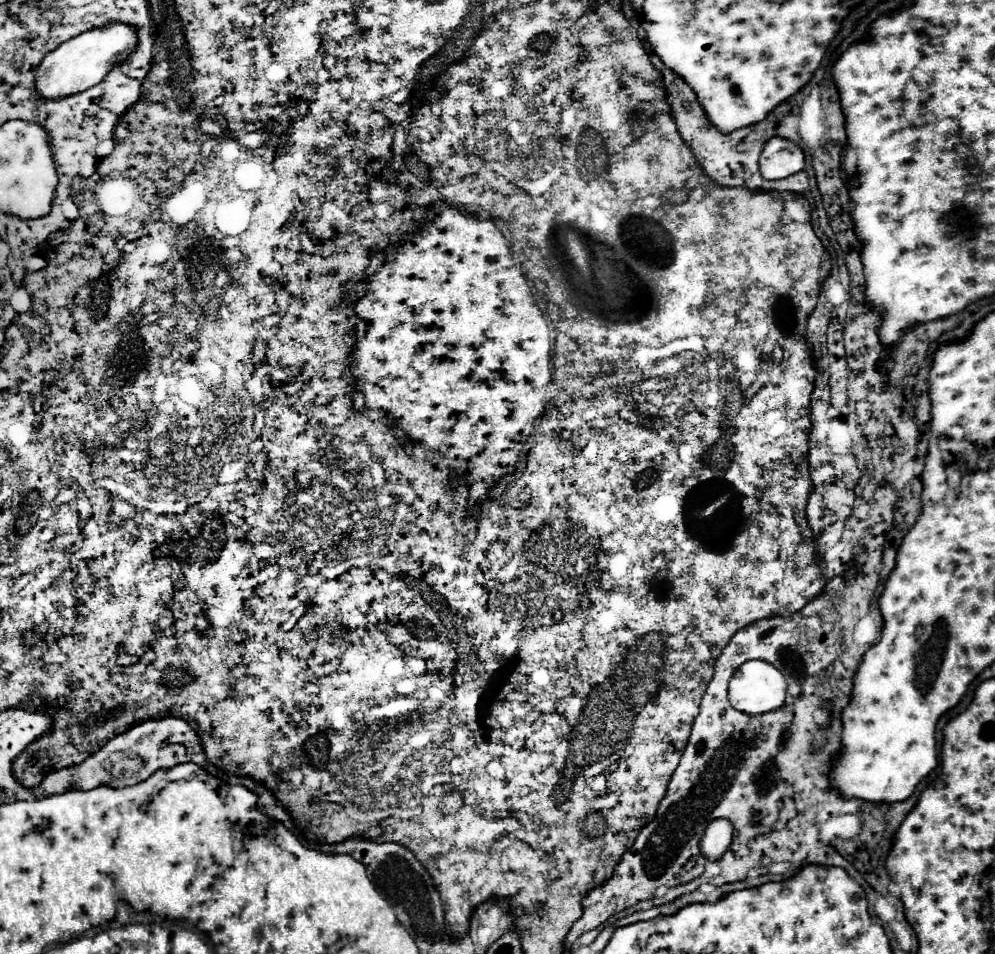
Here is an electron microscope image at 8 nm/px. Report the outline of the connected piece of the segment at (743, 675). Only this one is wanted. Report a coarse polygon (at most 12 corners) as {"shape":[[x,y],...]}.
{"shape":[[766,661],[730,679],[734,709],[760,715],[784,705],[786,679]]}

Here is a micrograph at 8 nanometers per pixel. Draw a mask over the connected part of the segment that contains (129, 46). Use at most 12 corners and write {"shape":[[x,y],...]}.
{"shape":[[112,21],[64,41],[36,69],[44,99],[86,91],[136,49]]}

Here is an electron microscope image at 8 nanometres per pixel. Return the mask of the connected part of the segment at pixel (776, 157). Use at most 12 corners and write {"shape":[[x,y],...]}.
{"shape":[[772,137],[760,153],[764,179],[804,169],[802,149]]}

